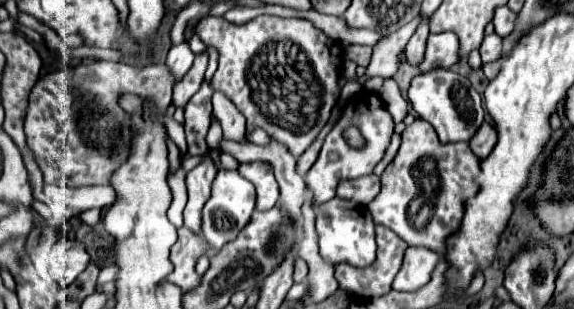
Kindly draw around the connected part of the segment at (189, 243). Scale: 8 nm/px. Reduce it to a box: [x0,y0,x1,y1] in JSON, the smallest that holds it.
[167,227,211,291]

